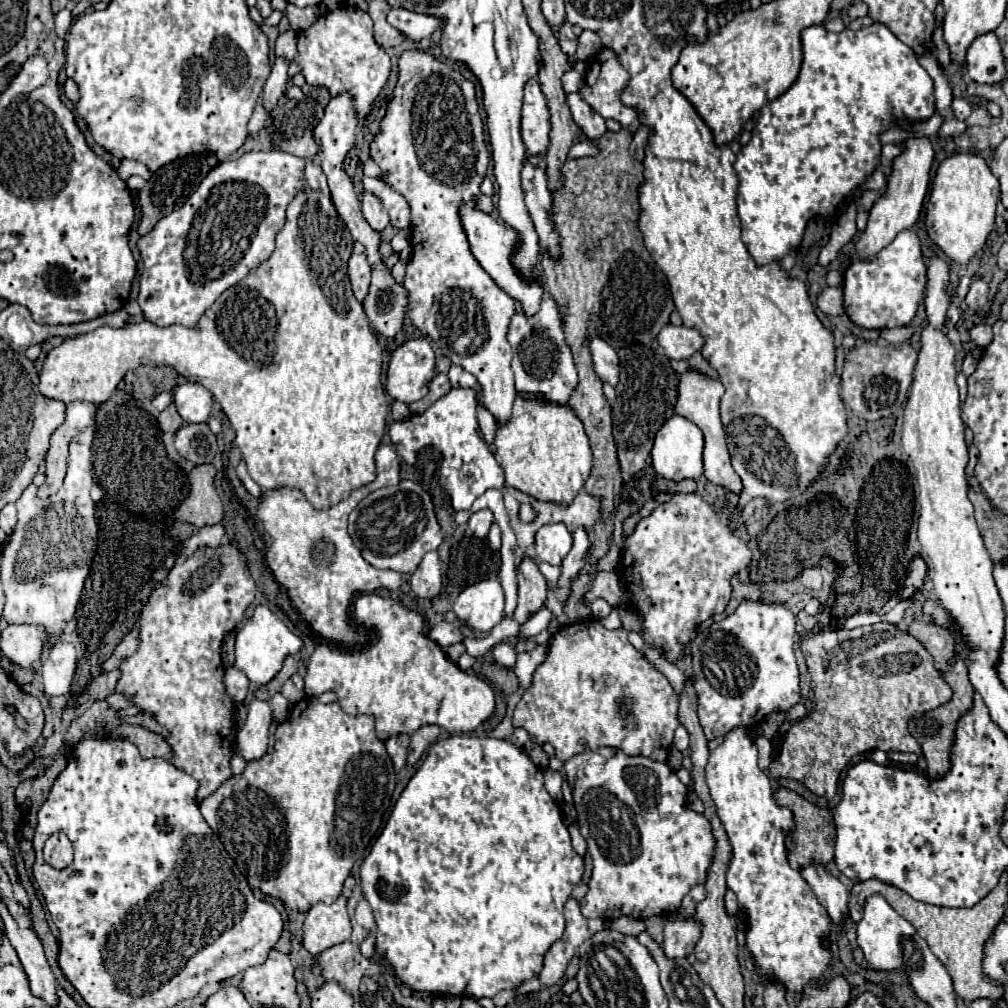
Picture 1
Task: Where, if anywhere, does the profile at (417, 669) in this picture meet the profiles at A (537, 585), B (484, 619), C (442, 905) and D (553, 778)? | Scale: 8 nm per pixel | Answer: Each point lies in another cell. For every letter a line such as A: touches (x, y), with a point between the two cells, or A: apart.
A: apart
B: apart
C: touches (462, 733)
D: apart

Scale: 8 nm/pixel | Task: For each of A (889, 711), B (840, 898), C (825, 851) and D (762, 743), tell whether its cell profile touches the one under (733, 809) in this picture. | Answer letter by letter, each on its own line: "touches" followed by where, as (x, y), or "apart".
A: touches (769, 777)
B: touches (816, 896)
C: touches (790, 832)
D: touches (757, 757)

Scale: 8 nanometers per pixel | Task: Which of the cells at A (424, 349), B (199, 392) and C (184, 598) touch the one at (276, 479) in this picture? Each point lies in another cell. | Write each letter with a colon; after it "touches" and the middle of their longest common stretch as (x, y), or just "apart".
A: touches (385, 392)
B: touches (204, 387)
C: apart

